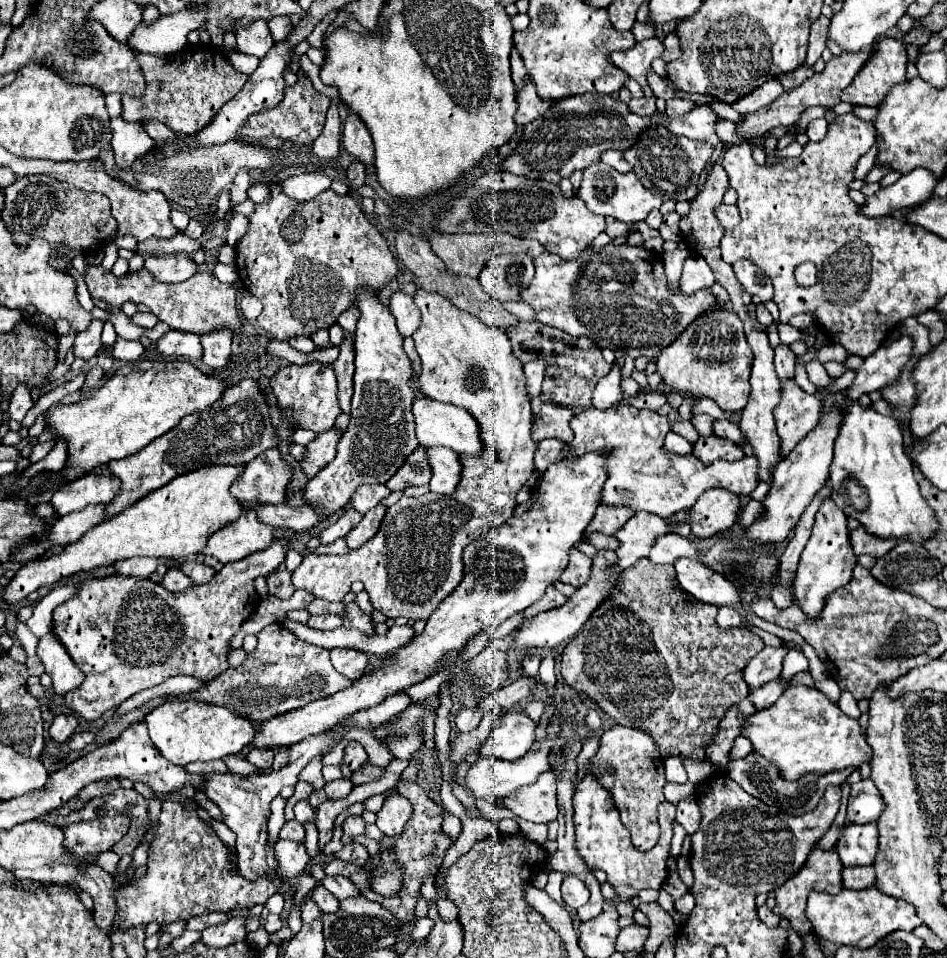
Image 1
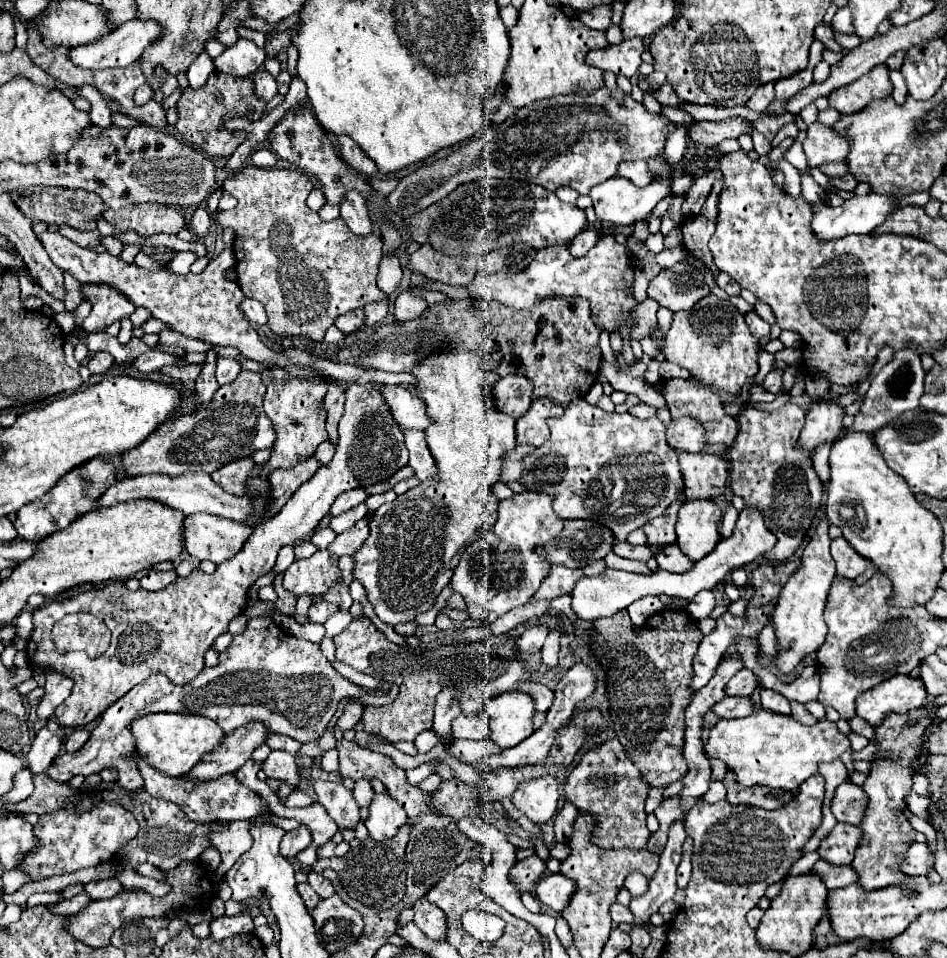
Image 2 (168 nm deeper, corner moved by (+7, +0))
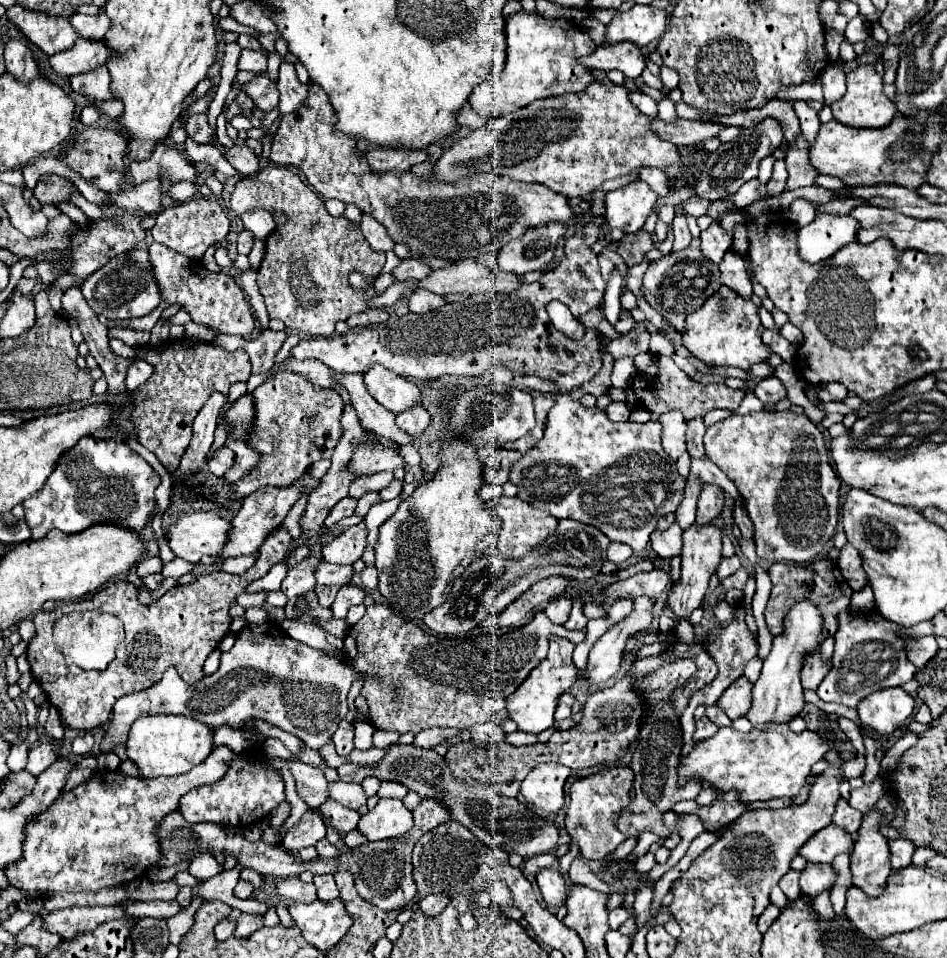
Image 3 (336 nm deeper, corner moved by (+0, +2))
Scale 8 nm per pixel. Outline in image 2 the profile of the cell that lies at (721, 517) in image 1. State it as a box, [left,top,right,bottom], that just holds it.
[677,499,723,561]

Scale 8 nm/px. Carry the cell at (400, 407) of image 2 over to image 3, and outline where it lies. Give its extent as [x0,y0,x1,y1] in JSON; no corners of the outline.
[362,365,420,413]

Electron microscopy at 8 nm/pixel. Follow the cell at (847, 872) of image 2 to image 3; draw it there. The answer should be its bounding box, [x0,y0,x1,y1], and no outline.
[800,863,836,897]

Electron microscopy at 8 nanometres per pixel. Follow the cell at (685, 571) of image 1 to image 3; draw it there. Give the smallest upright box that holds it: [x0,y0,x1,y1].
[650,523,682,559]

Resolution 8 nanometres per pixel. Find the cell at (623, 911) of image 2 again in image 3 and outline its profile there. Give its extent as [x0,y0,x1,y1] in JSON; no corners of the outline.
[608,909,628,931]

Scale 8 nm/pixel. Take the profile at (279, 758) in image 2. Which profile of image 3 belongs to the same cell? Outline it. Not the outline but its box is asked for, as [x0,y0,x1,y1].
[288,759,330,809]

